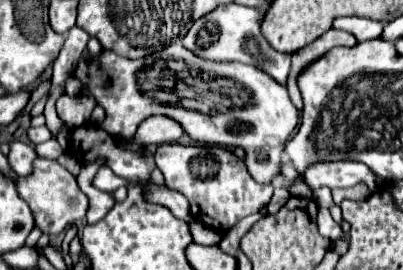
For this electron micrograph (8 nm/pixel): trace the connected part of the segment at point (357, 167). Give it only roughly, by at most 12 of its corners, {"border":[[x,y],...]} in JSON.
{"border":[[326,161],[306,169],[312,191],[352,187],[364,181],[370,191],[382,179],[358,161]]}

